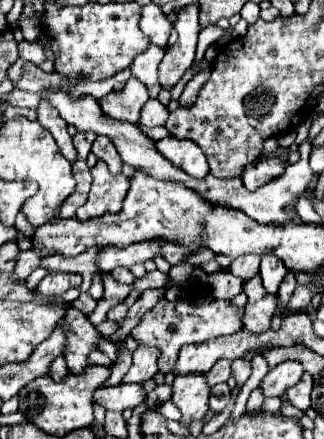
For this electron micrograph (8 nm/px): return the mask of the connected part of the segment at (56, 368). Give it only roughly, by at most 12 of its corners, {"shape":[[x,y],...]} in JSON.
{"shape":[[55,357],[49,377],[61,381],[67,375],[65,357]]}

